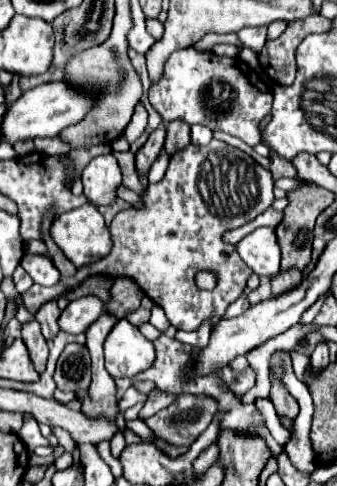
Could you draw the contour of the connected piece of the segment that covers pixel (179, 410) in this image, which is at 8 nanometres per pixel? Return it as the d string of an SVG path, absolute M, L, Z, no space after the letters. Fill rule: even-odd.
M181 394L169 408L157 412L145 422L161 440L175 444L177 448L189 448L197 436L205 432L217 408L219 402L211 396Z

